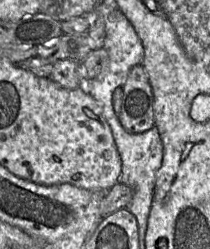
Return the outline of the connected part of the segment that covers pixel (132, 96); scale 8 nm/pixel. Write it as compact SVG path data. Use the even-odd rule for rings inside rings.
M142 64L132 67L122 89L118 118L123 128L128 133L140 134L154 127L154 96Z

